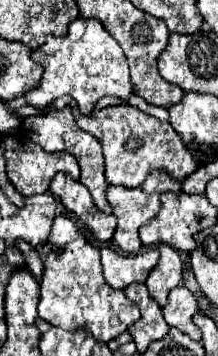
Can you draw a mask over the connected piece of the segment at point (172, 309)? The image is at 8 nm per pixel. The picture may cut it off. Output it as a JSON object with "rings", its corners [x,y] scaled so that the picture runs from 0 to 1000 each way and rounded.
{"rings":[[[812,803],[803,815],[784,815],[775,848],[748,865],[757,904],[775,916],[803,916],[812,927],[858,938],[867,949],[922,955],[922,927],[876,904],[894,876],[904,876],[904,843],[849,803]]]}

